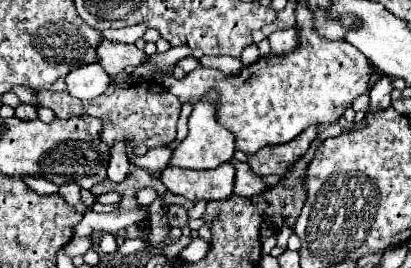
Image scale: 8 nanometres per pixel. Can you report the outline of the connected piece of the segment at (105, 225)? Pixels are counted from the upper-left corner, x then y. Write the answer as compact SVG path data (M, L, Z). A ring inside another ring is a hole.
M144 207L138 209L118 209L112 213L94 213L94 211L86 211L82 221L74 227L74 235L76 237L84 237L84 235L100 235L100 233L112 233L116 235L118 229L130 227L134 223L146 221L148 219L148 211Z

